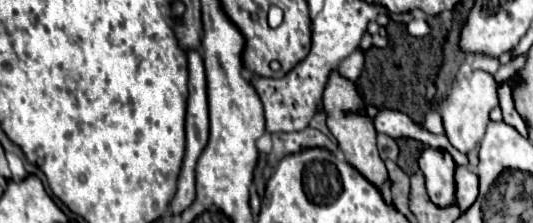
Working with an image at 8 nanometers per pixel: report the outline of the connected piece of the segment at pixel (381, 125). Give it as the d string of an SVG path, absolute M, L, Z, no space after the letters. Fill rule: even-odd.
M381 110L379 116L373 118L373 124L375 124L377 132L387 134L395 140L411 138L411 140L417 140L417 142L423 142L423 144L431 146L433 150L447 150L457 165L469 164L467 156L453 148L445 136L431 134L429 130L415 124L407 114L399 112L399 110Z

